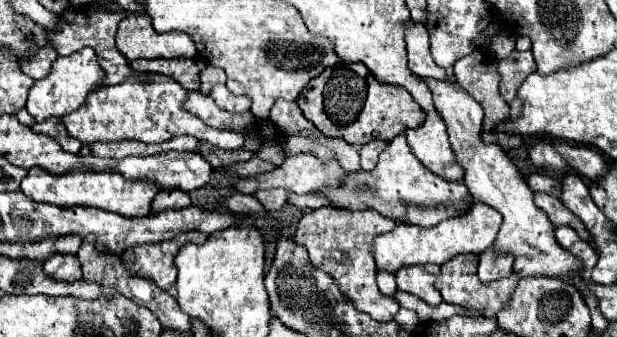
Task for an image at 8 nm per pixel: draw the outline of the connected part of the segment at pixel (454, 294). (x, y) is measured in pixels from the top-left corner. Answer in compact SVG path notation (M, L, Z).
M457 255L455 259L441 265L441 275L439 275L435 287L439 289L445 303L459 305L463 309L479 311L483 317L497 317L497 313L505 305L509 305L517 283L519 283L519 275L511 275L511 277L505 277L505 279L483 285L483 283L479 283L479 277L477 277L477 259L475 259L475 255Z

